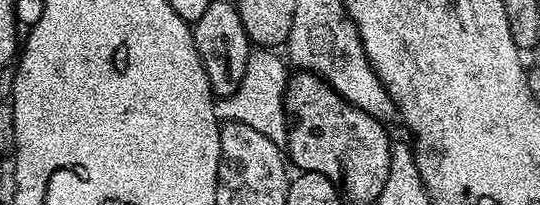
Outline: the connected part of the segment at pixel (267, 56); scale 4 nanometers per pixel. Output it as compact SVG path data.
M271 48L252 49L249 60L245 64L245 80L241 80L241 88L237 88L233 96L216 101L215 115L223 122L249 124L249 128L257 128L261 136L269 136L273 144L277 144L280 148L286 147L289 119L283 101L288 77L289 69L287 70L279 52Z

